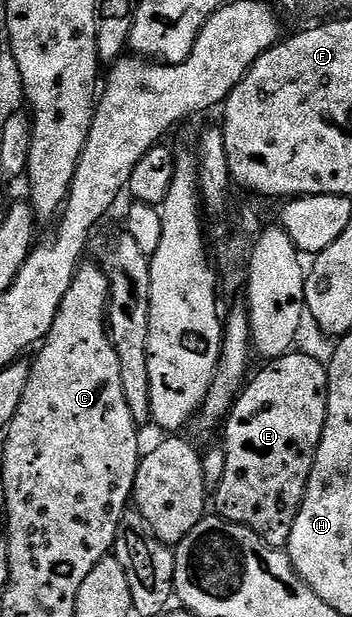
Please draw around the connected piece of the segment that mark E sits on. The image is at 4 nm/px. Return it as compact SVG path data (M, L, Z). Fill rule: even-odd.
M294 349L289 354L270 359L257 376L242 386L233 400L229 414L224 420L226 453L223 479L212 496L211 503L217 506L216 514L229 523L238 523L251 529L268 547L284 548L291 537L291 525L301 508L305 490L315 465L315 453L323 437L323 425L327 417L327 393L329 373L324 362L313 355Z

